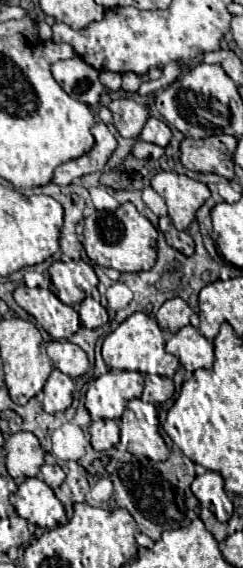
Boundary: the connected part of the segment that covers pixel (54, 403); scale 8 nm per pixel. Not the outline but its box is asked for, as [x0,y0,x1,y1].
[43,369,75,415]

